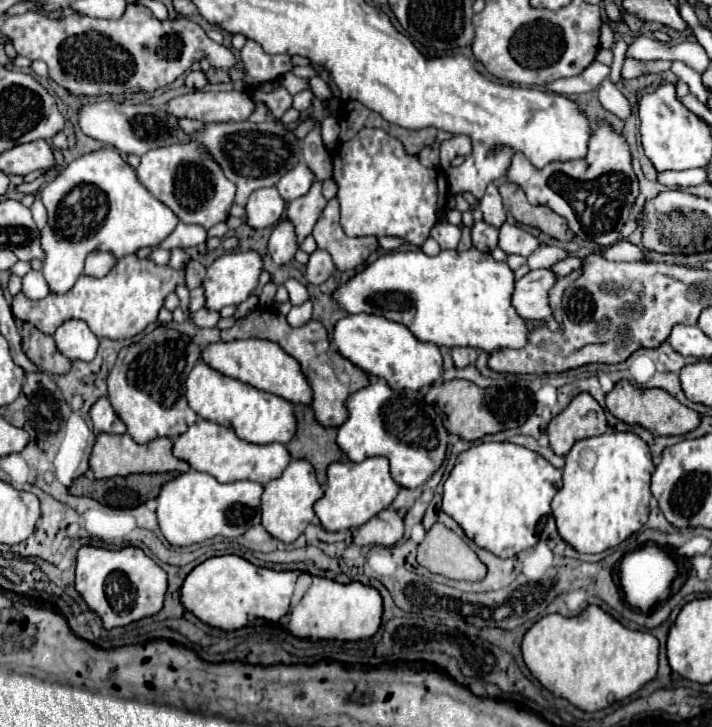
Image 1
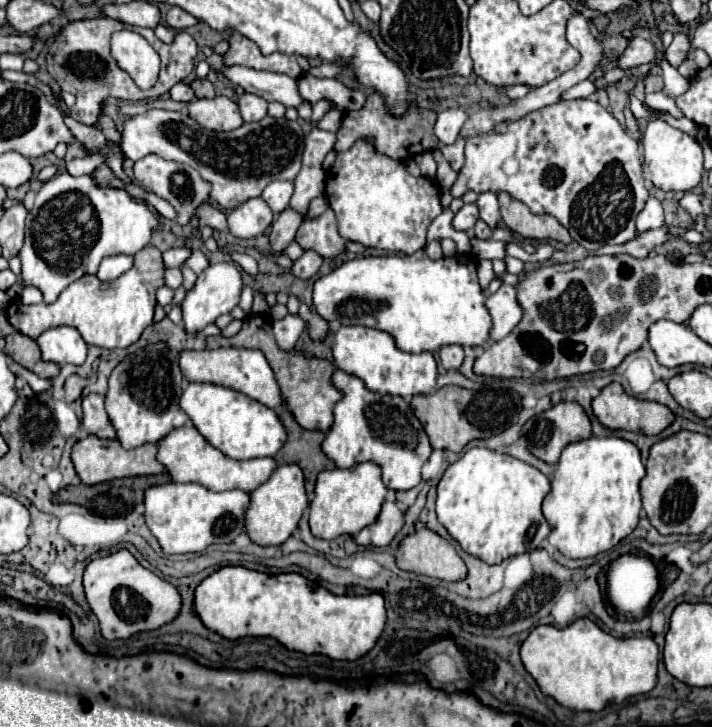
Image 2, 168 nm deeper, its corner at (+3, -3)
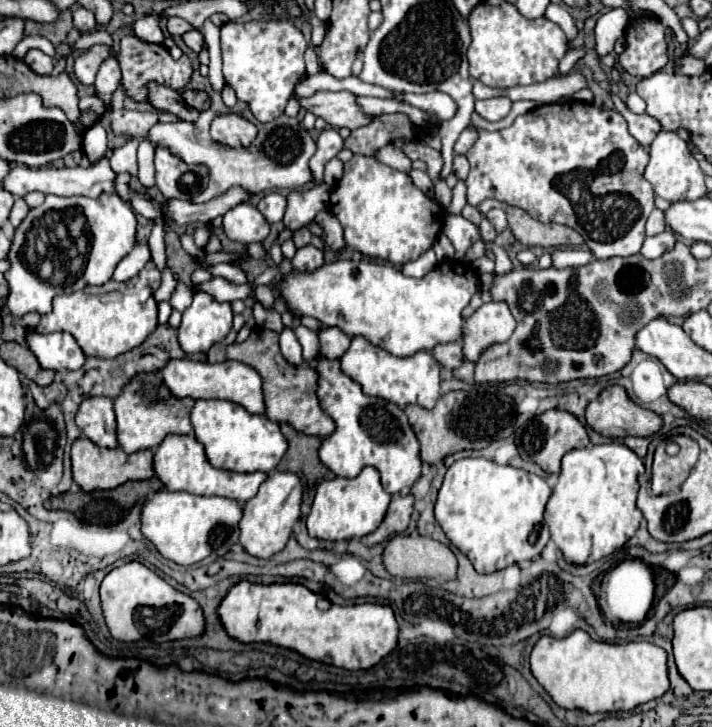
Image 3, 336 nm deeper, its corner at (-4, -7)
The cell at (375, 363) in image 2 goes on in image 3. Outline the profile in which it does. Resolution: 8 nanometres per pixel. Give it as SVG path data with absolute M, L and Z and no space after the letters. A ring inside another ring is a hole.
M354 336L350 348L340 358L342 370L362 386L368 396L380 396L392 404L406 406L418 404L422 408L432 408L440 398L440 364L426 350L416 352L408 358L396 358L384 348L370 344L364 336Z

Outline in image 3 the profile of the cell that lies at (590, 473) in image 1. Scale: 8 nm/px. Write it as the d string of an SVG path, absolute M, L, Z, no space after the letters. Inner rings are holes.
M610 442L610 444L588 444L580 450L570 450L562 458L562 472L558 478L558 484L552 490L552 496L546 504L544 520L550 526L552 540L566 556L566 562L570 564L590 564L596 562L614 550L620 550L638 530L642 522L642 512L636 506L636 496L640 490L638 476L644 474L644 462L638 458L634 450L630 450L624 444Z

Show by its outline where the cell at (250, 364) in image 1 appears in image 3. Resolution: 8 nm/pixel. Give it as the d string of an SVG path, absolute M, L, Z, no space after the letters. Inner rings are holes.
M170 360L162 370L162 378L164 378L164 384L178 398L184 398L184 396L190 396L194 400L220 398L220 400L236 402L254 414L266 412L264 392L262 392L262 376L258 376L256 368L250 368L248 364L242 364L238 360L226 360L220 364L194 362L194 360Z

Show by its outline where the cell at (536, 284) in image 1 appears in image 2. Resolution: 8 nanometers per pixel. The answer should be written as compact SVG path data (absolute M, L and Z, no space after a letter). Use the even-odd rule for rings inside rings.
M501 286L485 300L485 308L489 310L493 322L487 342L501 340L507 332L511 332L511 328L515 328L515 324L519 324L521 308L515 300L515 286Z

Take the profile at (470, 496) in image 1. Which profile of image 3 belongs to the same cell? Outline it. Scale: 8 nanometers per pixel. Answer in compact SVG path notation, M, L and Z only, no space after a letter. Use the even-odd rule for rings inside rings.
M462 458L448 468L438 492L434 514L450 542L470 558L474 568L480 574L490 574L510 564L532 560L538 554L538 548L534 546L538 536L534 534L540 532L540 526L544 522L544 506L550 496L552 488L546 484L544 478L532 472L514 466L500 466L488 458Z

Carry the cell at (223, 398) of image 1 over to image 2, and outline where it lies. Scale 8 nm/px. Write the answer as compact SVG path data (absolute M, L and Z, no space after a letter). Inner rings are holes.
M189 382L183 390L179 404L181 404L183 412L191 418L191 422L199 430L199 434L213 448L221 450L227 458L251 460L251 458L275 456L287 440L287 432L271 408L267 408L231 388Z

